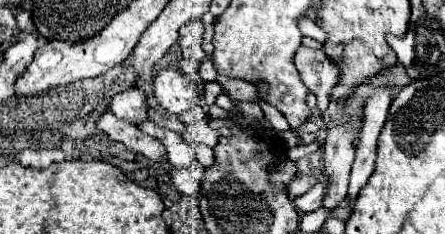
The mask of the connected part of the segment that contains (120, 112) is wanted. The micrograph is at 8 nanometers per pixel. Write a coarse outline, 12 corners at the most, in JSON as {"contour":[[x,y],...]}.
{"contour":[[132,87],[110,101],[118,119],[136,125],[148,119],[146,93]]}

